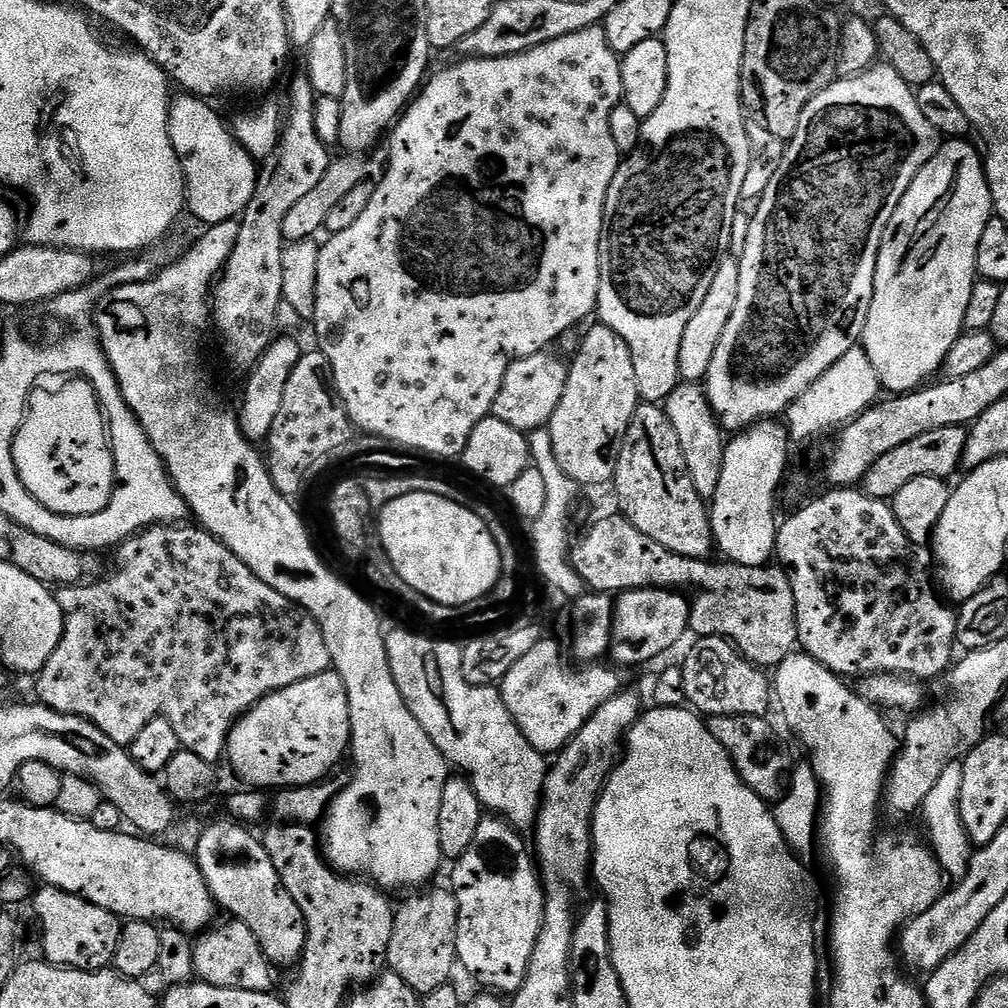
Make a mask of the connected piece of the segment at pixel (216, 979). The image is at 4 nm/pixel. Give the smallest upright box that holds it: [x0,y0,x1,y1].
[192,918,274,992]

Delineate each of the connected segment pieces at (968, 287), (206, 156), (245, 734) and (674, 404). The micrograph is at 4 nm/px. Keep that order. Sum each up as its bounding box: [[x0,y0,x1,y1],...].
[[862,144,994,394],[168,94,258,225],[226,670,352,790],[664,384,723,500]]

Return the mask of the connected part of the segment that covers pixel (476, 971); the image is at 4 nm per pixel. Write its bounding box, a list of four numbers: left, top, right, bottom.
[450,819,544,994]

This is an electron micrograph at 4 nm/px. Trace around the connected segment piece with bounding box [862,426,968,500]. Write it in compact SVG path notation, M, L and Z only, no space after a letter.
M943 428L942 430L930 430L926 434L918 434L916 438L910 438L910 442L902 442L902 446L894 446L882 458L878 458L865 473L862 488L875 500L888 500L893 494L906 486L914 478L923 476L938 476L948 478L948 475L957 467L961 467L964 458L964 447L968 437L968 428Z

